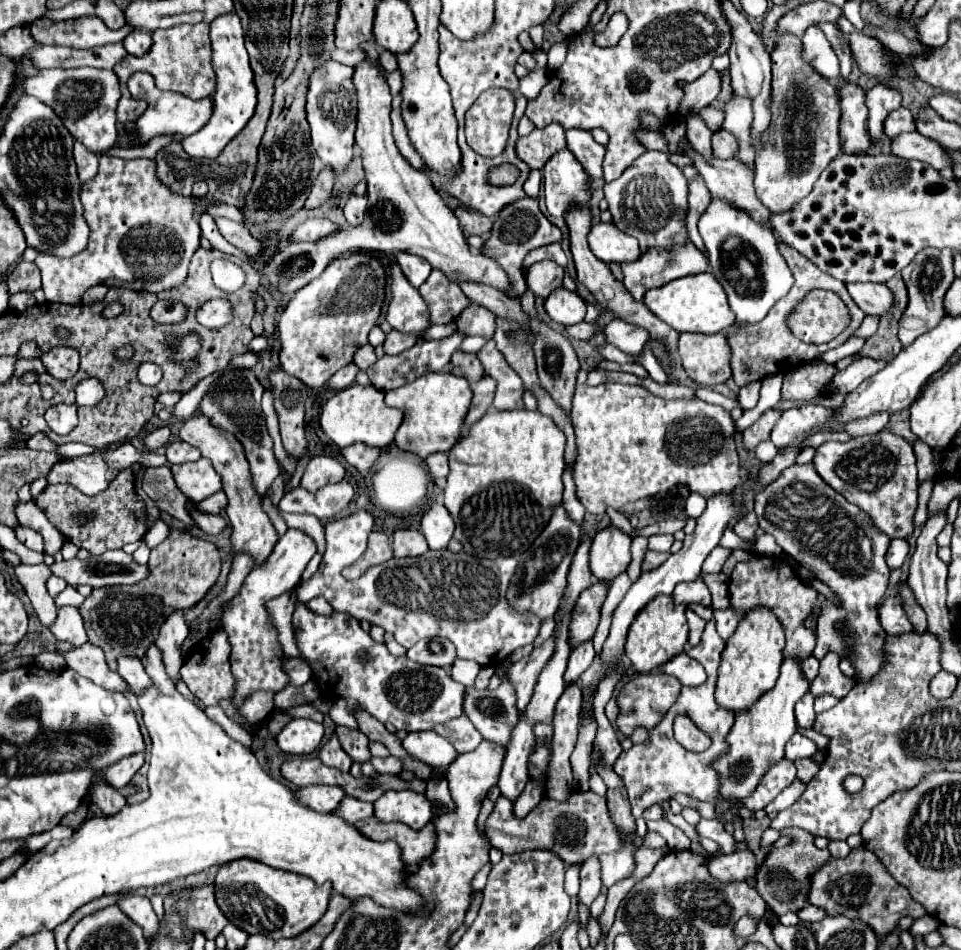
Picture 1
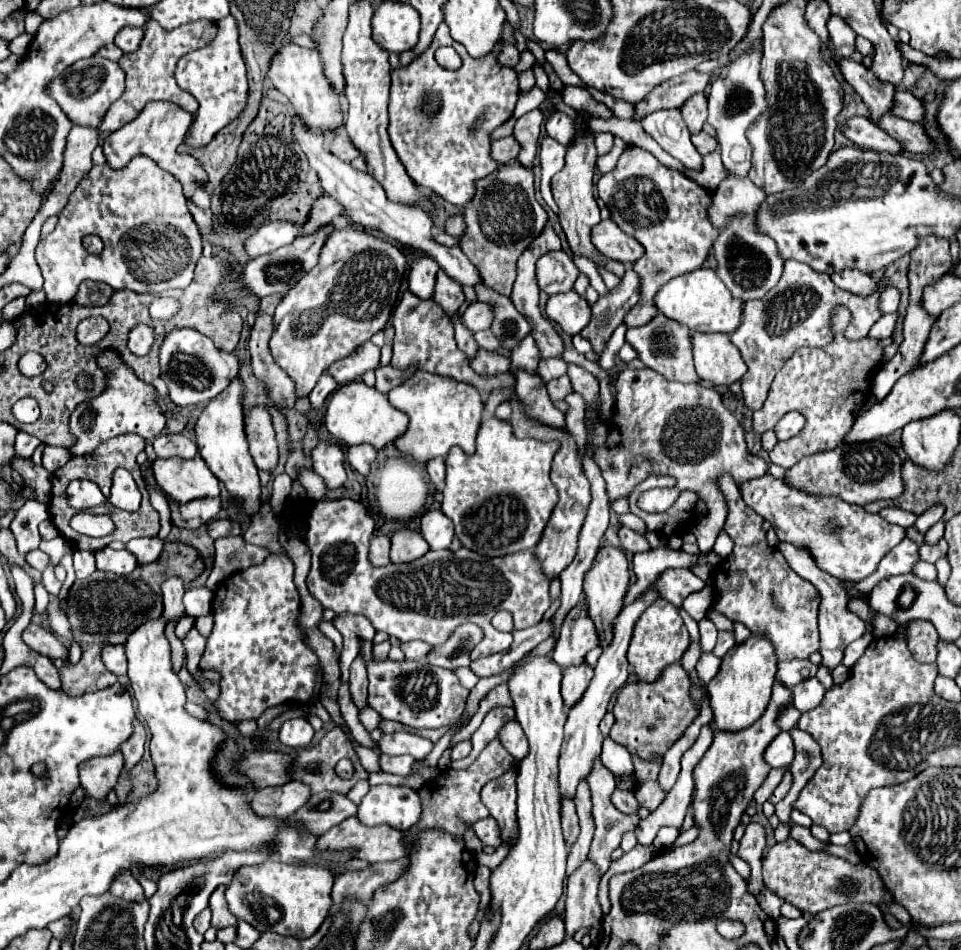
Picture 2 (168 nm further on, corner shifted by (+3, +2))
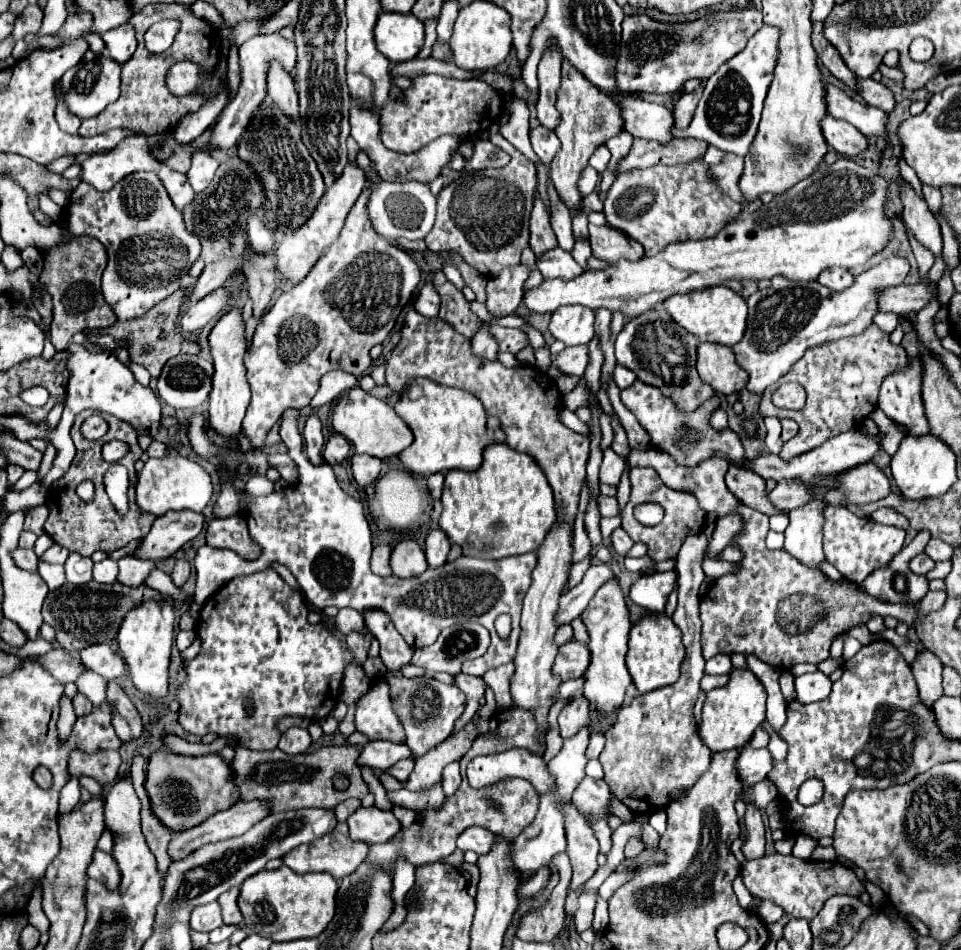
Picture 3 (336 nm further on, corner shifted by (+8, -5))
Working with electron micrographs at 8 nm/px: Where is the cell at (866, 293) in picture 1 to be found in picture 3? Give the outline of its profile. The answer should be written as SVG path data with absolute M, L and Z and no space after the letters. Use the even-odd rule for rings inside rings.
M829 268L829 270L821 272L821 276L817 278L819 284L823 284L823 286L835 290L835 292L849 288L853 284L853 280L855 278L849 274L847 268Z

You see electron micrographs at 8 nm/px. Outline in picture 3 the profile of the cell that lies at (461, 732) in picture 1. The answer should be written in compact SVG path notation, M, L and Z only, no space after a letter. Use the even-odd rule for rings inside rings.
M459 762L449 764L449 768L443 770L443 792L449 798L461 784L461 774L459 774Z

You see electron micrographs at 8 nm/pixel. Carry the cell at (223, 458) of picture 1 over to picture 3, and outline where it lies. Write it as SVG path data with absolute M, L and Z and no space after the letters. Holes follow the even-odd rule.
M231 304L225 310L225 314L217 320L217 324L211 328L207 336L207 342L209 342L209 354L215 366L213 390L209 394L209 424L215 432L225 436L227 440L235 440L239 436L241 422L243 422L243 416L251 398L247 376L245 376L247 368L243 364L249 342L247 342L247 332L245 332L245 320L237 304Z

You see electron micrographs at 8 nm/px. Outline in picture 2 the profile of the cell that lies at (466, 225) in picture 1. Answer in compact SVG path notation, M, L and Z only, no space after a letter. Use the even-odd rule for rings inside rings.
M462 213L452 215L452 217L446 221L446 233L448 233L448 235L460 237L460 235L464 235L464 231L466 231L466 223L464 223Z

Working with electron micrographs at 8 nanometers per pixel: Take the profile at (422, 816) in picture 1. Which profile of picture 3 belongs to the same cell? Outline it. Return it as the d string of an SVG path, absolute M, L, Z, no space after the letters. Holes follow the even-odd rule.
M359 806L347 818L347 826L351 840L365 842L369 846L377 842L387 842L401 830L401 824L393 816L393 812L383 812L377 806L371 808Z

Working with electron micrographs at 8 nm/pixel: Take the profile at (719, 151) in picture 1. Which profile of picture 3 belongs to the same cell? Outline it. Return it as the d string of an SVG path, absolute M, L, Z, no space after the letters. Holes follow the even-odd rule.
M685 138L671 140L669 144L653 144L653 140L633 140L629 154L619 162L615 174L629 172L633 168L649 168L655 164L683 164L705 154L707 144L703 140Z

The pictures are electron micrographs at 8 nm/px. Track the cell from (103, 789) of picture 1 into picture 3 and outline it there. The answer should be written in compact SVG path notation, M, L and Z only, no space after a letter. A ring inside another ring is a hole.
M73 750L69 754L69 772L73 776L93 776L99 784L111 784L117 778L121 766L121 756L117 750L101 750L101 752L81 752Z

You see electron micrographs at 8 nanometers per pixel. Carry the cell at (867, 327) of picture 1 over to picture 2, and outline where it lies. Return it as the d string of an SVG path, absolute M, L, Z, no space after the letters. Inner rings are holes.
M894 287L887 288L881 293L879 305L882 314L893 313L900 302L900 293Z

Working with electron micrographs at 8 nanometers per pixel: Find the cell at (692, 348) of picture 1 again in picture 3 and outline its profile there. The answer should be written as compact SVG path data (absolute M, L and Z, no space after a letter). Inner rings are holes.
M699 344L697 370L701 380L713 386L717 394L739 392L749 380L747 372L737 364L733 350L721 344Z

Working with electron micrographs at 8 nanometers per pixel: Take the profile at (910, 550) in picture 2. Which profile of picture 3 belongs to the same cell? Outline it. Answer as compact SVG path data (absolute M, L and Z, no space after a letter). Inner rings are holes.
M917 554L917 556L909 562L909 566L911 566L911 570L913 570L915 574L927 574L929 570L935 568L935 560L931 560L927 554Z

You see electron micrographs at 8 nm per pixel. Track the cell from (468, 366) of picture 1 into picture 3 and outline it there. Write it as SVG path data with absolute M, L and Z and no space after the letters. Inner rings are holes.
M435 272L431 282L433 282L437 294L441 296L439 318L449 322L463 336L471 338L483 322L469 310L469 302L465 300L463 292L457 290L453 284L449 284L449 280L445 278L443 272Z

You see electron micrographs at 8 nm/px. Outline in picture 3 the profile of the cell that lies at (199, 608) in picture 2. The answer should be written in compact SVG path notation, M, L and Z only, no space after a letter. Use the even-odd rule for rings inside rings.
M153 568L153 570L149 572L149 576L145 578L143 584L149 586L149 588L153 588L153 590L157 590L161 596L171 596L173 600L179 600L179 602L185 600L185 594L183 594L179 588L175 588L171 576L159 568Z

